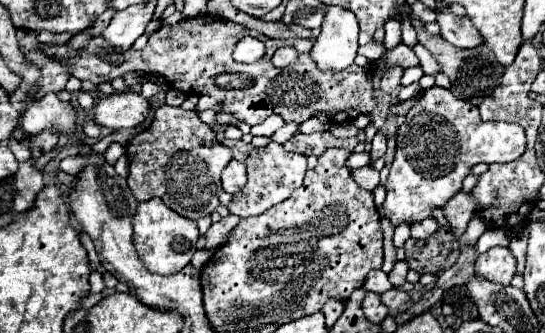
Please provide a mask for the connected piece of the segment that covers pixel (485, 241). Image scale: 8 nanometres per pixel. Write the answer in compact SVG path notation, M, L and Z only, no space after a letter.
M488 229L488 231L478 239L476 251L478 251L478 255L480 255L480 253L484 253L484 251L496 247L496 245L508 245L508 243L510 243L510 235L508 235L508 233L504 233L502 229Z

